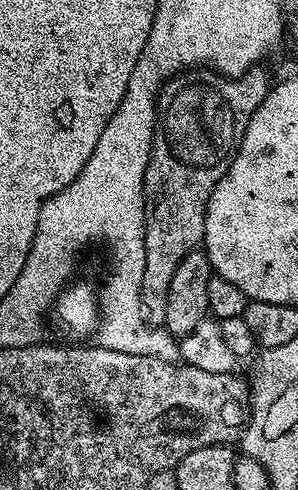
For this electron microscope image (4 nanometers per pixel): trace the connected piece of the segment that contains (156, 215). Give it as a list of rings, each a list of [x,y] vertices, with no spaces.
[[[194,68],[170,78],[157,95],[157,127],[153,130],[153,147],[145,173],[147,268],[141,289],[141,307],[150,326],[164,327],[171,276],[175,276],[179,260],[202,245],[209,194],[231,168],[233,157],[241,147],[243,132],[270,89],[271,81],[261,68],[249,70],[239,78],[227,78],[208,68]]]

